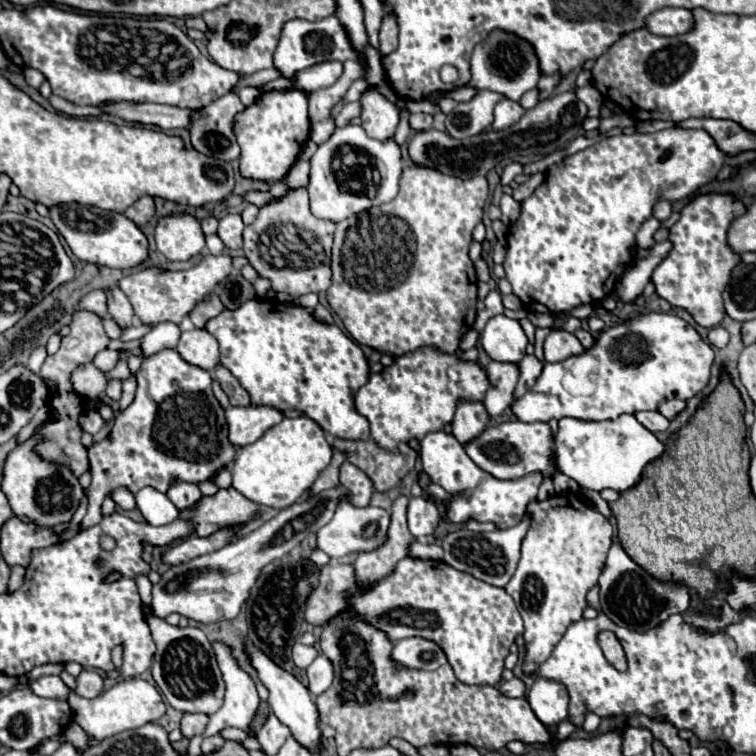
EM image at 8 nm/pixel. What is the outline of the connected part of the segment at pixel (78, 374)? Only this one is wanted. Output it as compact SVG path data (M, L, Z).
M92 362L80 366L72 374L72 382L74 382L74 388L88 398L96 398L96 396L104 394L106 386L108 386L106 374L100 368L96 368Z

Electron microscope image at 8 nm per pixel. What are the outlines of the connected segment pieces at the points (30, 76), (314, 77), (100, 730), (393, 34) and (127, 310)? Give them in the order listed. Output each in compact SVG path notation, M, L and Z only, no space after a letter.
M26 68L26 70L24 70L24 78L26 78L26 82L28 82L30 86L34 86L34 88L40 88L42 82L46 82L46 76L42 76L42 72L38 72L38 70L34 70L34 68Z
M328 60L322 64L314 64L302 72L296 72L292 76L294 88L302 92L314 92L318 88L328 88L332 86L344 70L344 64L338 60Z
M126 678L92 700L82 698L72 692L68 698L68 704L74 712L74 722L88 734L90 740L98 740L98 742L110 738L118 732L138 728L146 722L156 722L166 712L162 696L156 690L156 686L148 684L142 678Z
M384 16L380 28L380 52L390 54L394 48L398 48L398 26L394 16Z
M110 286L106 290L108 296L108 314L122 326L128 328L134 324L134 310L130 300L126 298L126 294L118 288L118 286Z

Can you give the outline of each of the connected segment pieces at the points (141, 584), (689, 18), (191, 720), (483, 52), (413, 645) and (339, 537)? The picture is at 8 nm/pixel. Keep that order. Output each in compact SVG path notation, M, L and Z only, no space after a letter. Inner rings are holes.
M143 575L136 576L135 580L138 586L138 592L142 599L142 602L146 607L150 608L152 600L152 595L151 595L152 584L150 580L148 579L148 577Z
M662 8L648 18L648 30L658 36L678 36L694 28L694 16L686 8Z
M184 714L182 722L180 722L180 728L182 728L182 734L186 738L192 738L196 734L204 734L206 724L208 724L206 714Z
M494 30L484 42L480 42L474 48L470 66L472 66L472 80L468 82L470 86L476 86L478 90L500 92L510 100L520 100L520 96L534 88L540 80L538 58L532 46L526 40L502 30Z
M420 636L398 640L392 650L392 660L406 668L436 670L446 664L446 654L432 640L422 640Z
M348 502L338 504L338 510L330 524L318 530L318 548L324 550L332 558L342 558L346 554L362 554L362 552L374 552L374 548L380 548L386 542L386 532L390 528L390 512L384 508L354 508Z

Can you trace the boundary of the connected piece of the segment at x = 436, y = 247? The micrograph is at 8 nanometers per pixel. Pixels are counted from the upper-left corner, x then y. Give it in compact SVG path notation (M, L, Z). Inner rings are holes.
M408 164L402 172L402 178L400 178L400 192L390 204L370 208L366 212L350 216L350 218L346 218L338 224L336 234L334 234L334 246L332 246L332 286L328 288L328 302L330 302L332 310L342 318L346 330L350 332L350 336L358 344L364 344L364 346L370 346L378 352L386 352L386 354L394 354L394 356L412 352L412 350L422 348L422 346L436 346L444 352L458 350L462 336L474 326L474 318L476 318L476 302L478 302L478 286L476 284L478 284L478 278L476 278L474 264L468 256L468 248L472 244L472 230L482 220L486 200L488 200L488 182L486 182L484 176L460 180L460 178L454 178L454 176L444 176L438 170L420 168L420 166L416 168L414 164ZM360 230L370 230L372 234L360 236Z

